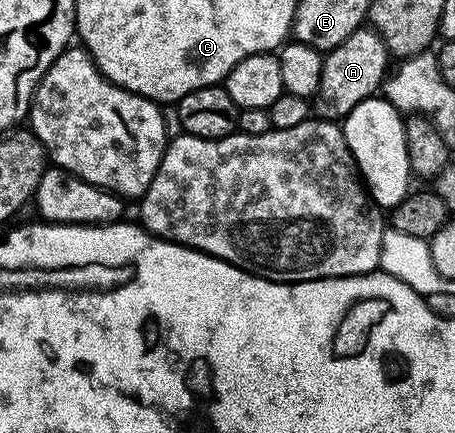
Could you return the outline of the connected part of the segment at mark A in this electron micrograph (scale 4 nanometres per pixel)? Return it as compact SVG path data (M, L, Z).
M365 27L347 35L347 39L343 39L339 47L328 50L324 58L315 109L325 119L343 119L355 106L363 103L363 99L374 96L382 88L391 62L391 54L384 41Z

